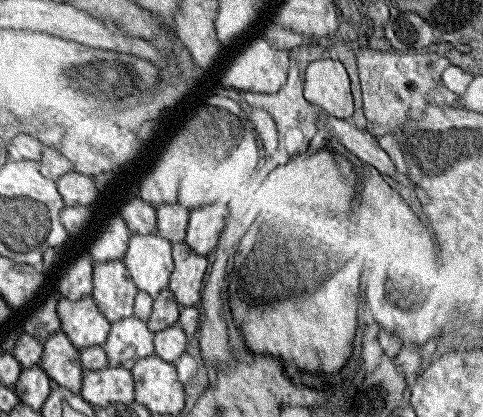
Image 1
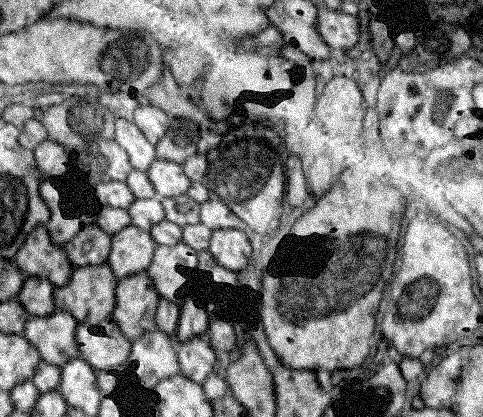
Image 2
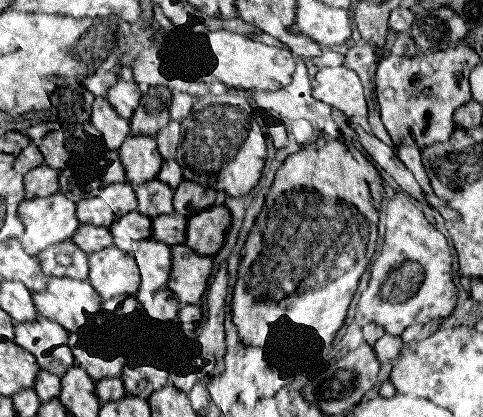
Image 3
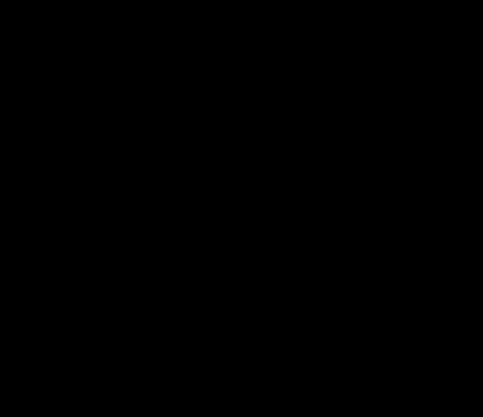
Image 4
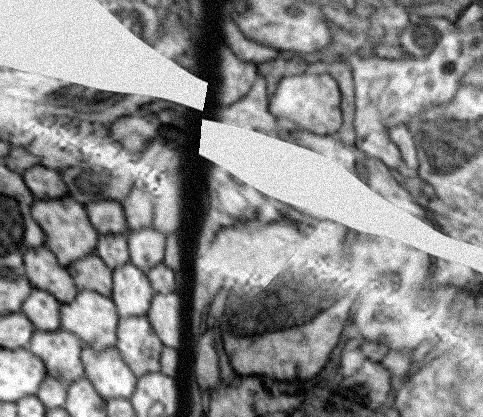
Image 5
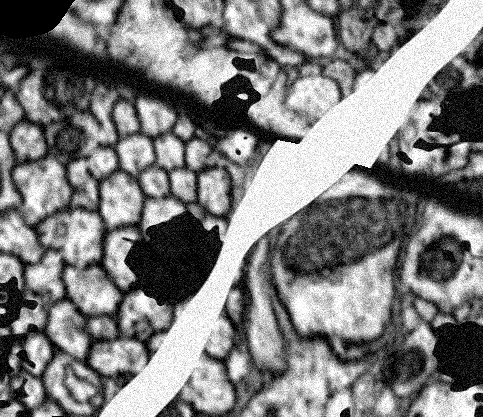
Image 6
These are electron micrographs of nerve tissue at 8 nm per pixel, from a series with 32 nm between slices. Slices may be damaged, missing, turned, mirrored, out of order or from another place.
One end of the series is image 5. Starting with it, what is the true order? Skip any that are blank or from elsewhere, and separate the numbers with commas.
5, 1, 6, 3, 2

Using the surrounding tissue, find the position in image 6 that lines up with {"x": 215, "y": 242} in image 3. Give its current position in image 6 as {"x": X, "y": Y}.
{"x": 225, "y": 202}

